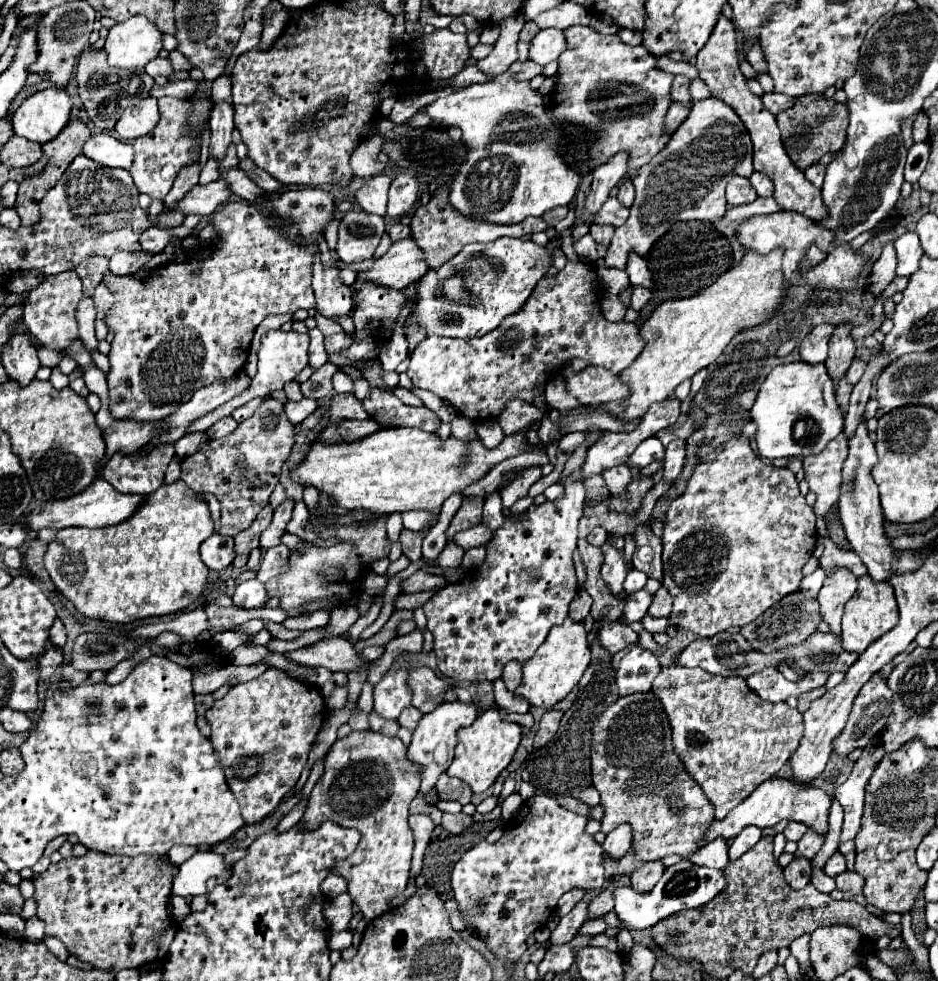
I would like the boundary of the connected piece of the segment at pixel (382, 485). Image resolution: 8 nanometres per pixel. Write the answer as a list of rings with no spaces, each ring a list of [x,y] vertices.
[[[511,399],[499,415],[501,429],[507,435],[495,449],[487,449],[479,437],[471,441],[447,437],[443,441],[437,433],[425,433],[421,429],[379,429],[373,419],[343,419],[327,423],[319,433],[321,443],[313,443],[309,455],[293,469],[293,479],[301,485],[313,485],[327,495],[333,495],[343,509],[369,509],[375,515],[389,515],[395,511],[433,511],[453,493],[463,493],[469,485],[481,481],[497,463],[525,451],[543,453],[547,449],[545,443],[531,445],[525,433],[517,431],[527,429],[533,421],[541,419],[545,411],[547,409],[537,409],[531,403],[521,403],[521,399]]]

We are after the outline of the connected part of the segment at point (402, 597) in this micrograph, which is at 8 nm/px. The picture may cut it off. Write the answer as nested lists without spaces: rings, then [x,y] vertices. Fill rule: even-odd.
[[[435,591],[431,593],[415,593],[415,595],[407,595],[407,593],[399,593],[393,601],[393,609],[415,609],[415,607],[421,607],[429,597],[433,597]]]

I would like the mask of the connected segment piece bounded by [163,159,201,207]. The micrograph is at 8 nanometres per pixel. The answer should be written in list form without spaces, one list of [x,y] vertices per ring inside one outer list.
[[[195,159],[193,163],[189,163],[189,167],[183,167],[183,169],[179,171],[179,175],[177,175],[177,179],[175,179],[169,195],[163,199],[163,203],[165,203],[167,207],[171,207],[171,205],[175,205],[179,199],[183,199],[183,195],[185,195],[191,187],[195,187],[195,185],[199,183],[199,173],[201,173],[201,163],[199,163],[199,159]]]

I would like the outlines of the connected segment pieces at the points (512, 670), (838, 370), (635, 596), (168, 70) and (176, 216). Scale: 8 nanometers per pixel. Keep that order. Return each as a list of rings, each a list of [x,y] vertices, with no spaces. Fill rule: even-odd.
[[[507,663],[501,679],[505,681],[509,691],[515,691],[517,685],[521,683],[521,663]]]
[[[839,325],[829,341],[829,357],[825,361],[825,367],[829,371],[829,377],[835,385],[835,389],[839,385],[839,381],[845,377],[849,363],[855,355],[855,343],[849,337],[849,331],[851,331],[851,325]]]
[[[637,591],[637,593],[631,593],[627,599],[625,599],[625,611],[623,611],[623,619],[625,621],[641,621],[651,605],[651,595],[647,591]]]
[[[157,57],[157,59],[153,59],[153,61],[149,61],[149,63],[145,65],[145,73],[151,75],[151,77],[159,77],[159,75],[169,77],[169,75],[173,73],[173,67],[171,67],[169,59],[161,59],[161,57]]]
[[[163,211],[163,213],[159,215],[157,227],[161,227],[161,229],[173,229],[173,227],[179,227],[179,225],[183,223],[183,219],[185,219],[185,215],[181,215],[181,213]]]

